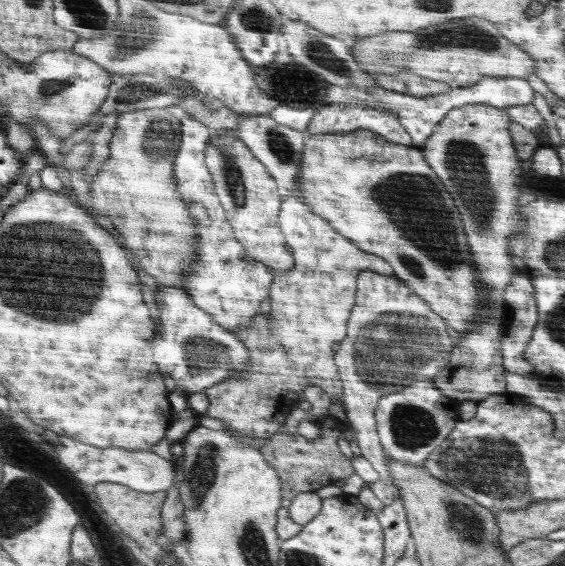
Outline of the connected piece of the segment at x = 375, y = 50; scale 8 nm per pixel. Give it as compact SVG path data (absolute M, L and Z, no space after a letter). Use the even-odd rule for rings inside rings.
M481 17L451 19L447 23L433 24L413 32L391 31L375 36L357 36L351 46L359 66L373 78L379 72L393 74L398 71L413 71L419 73L419 76L448 83L450 88L457 88L471 86L483 76L516 76L525 79L530 74L537 75L537 60L525 49L519 48L514 41L503 36L494 23Z

